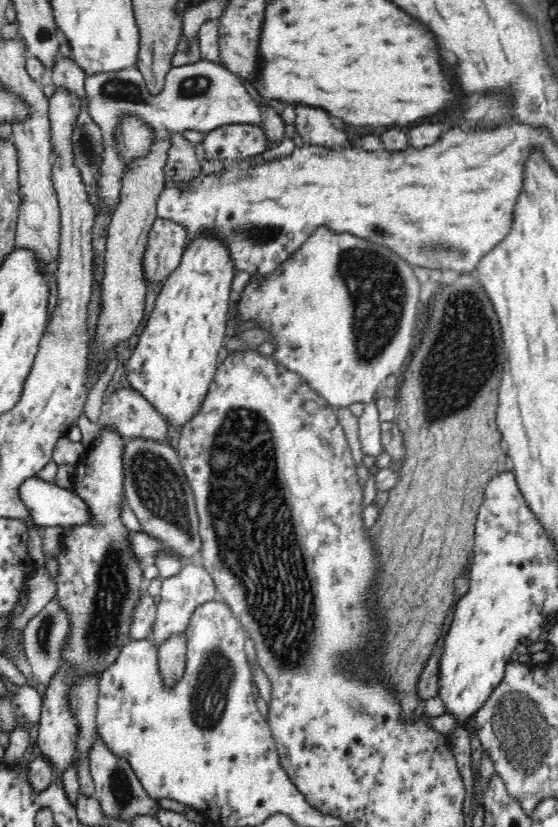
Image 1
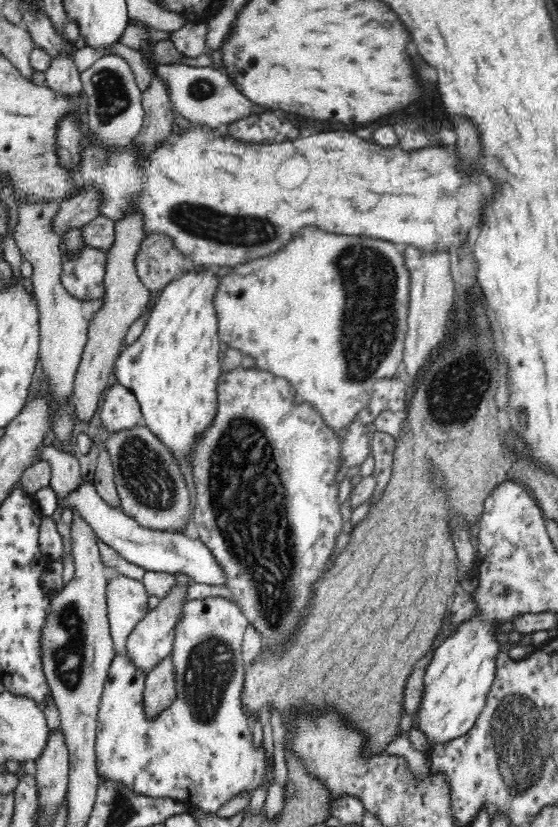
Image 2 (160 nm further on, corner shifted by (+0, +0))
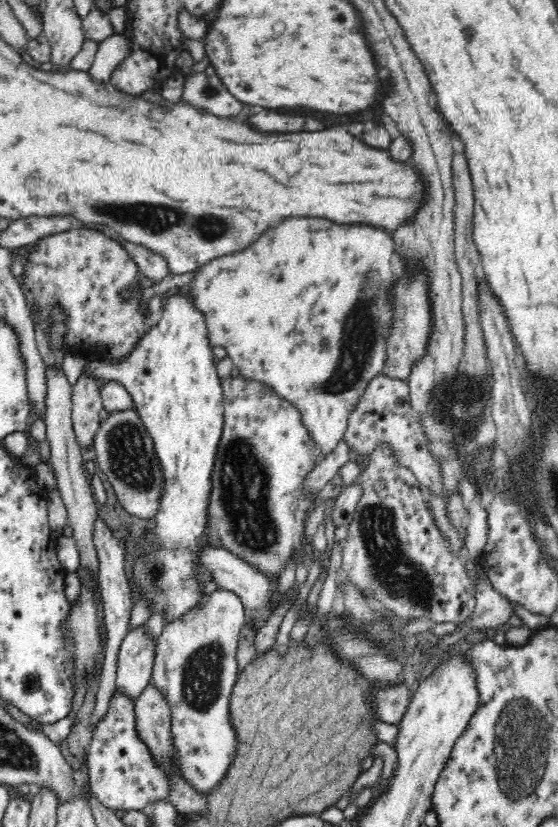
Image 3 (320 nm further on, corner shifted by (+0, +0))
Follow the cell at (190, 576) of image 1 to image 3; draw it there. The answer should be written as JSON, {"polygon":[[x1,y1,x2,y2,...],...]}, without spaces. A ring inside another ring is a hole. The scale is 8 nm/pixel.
{"polygon":[[144,625,128,631,116,662,116,692,133,702,149,685,154,664,155,641,144,633]]}

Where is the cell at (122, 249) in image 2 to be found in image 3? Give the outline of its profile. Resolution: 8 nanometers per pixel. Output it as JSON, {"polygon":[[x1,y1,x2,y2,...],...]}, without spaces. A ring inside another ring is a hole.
{"polygon":[[81,374,72,388,72,424,76,441,82,452,93,446,96,431,99,429,100,412,104,408,100,395,100,380]]}

